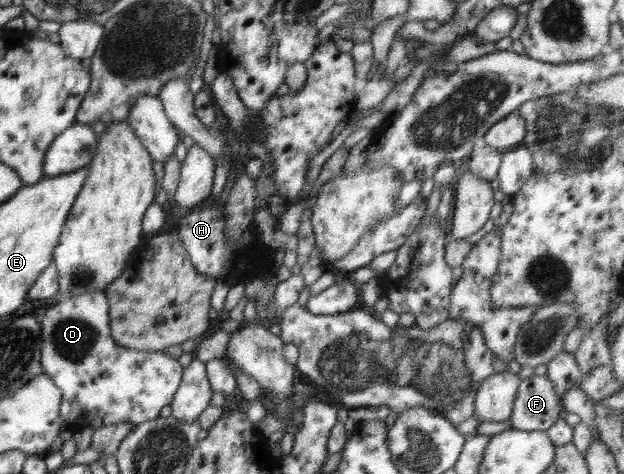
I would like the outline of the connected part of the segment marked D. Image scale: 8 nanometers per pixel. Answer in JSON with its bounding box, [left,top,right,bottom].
[40,291,184,430]

